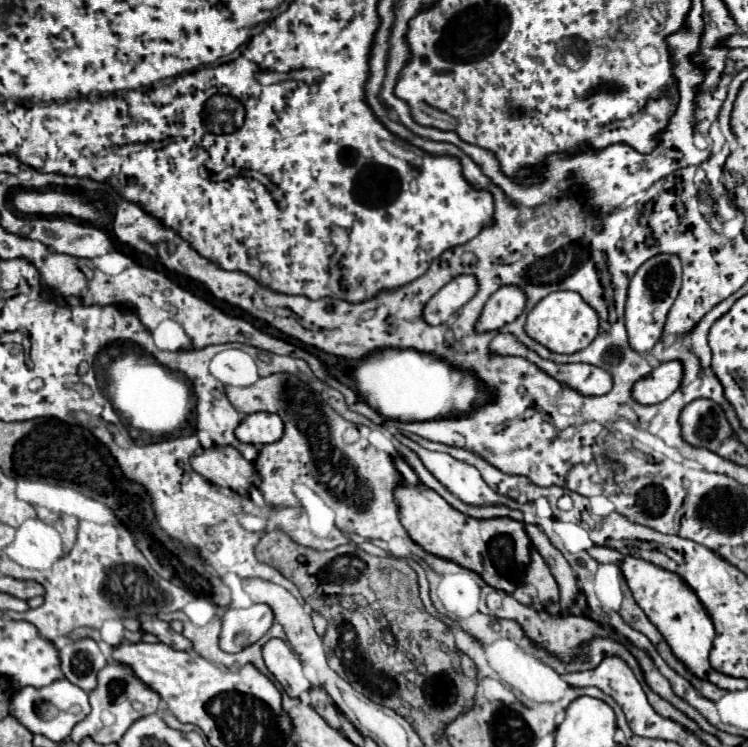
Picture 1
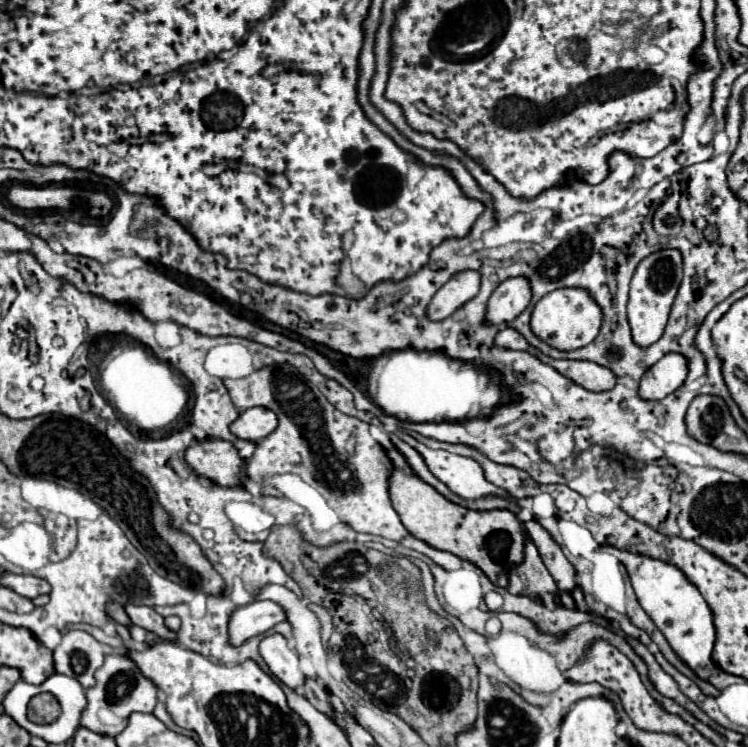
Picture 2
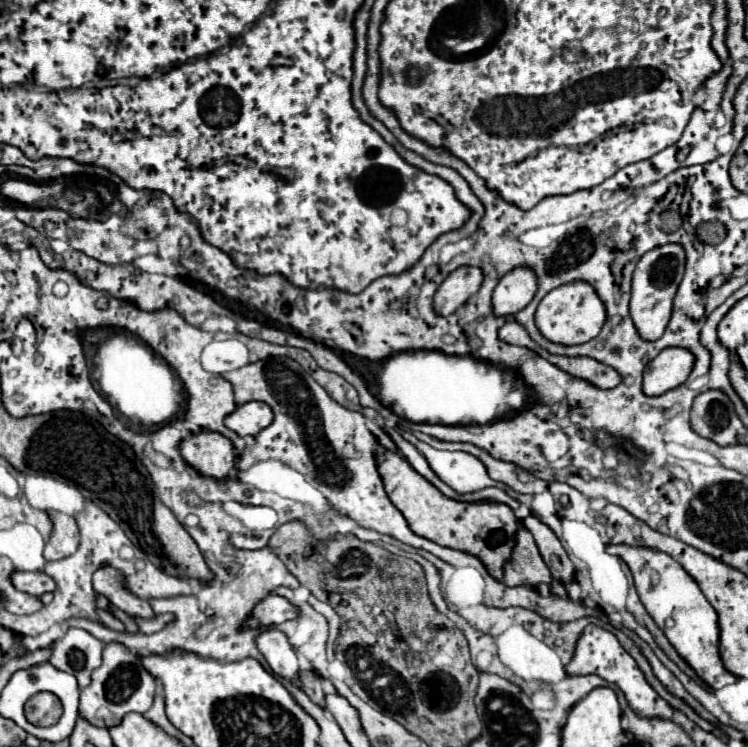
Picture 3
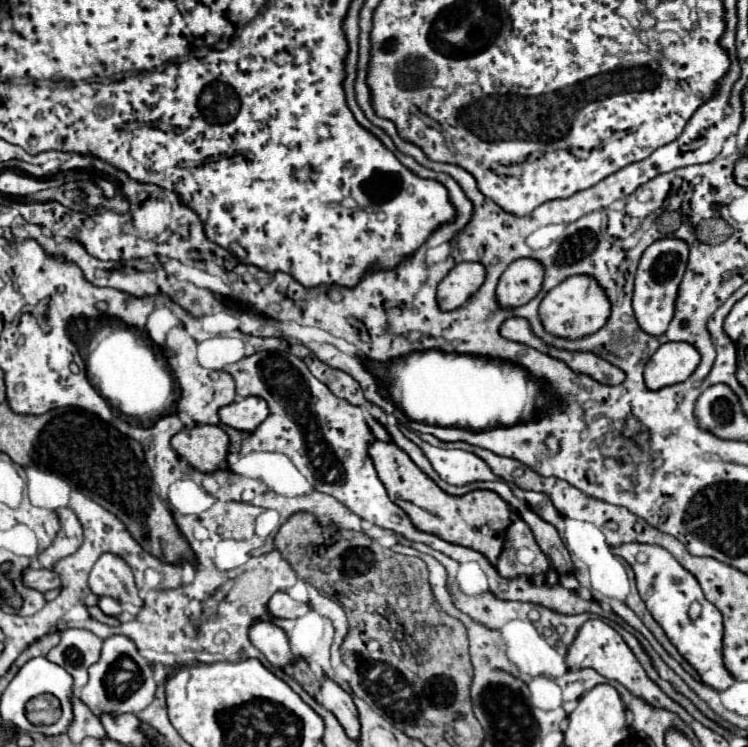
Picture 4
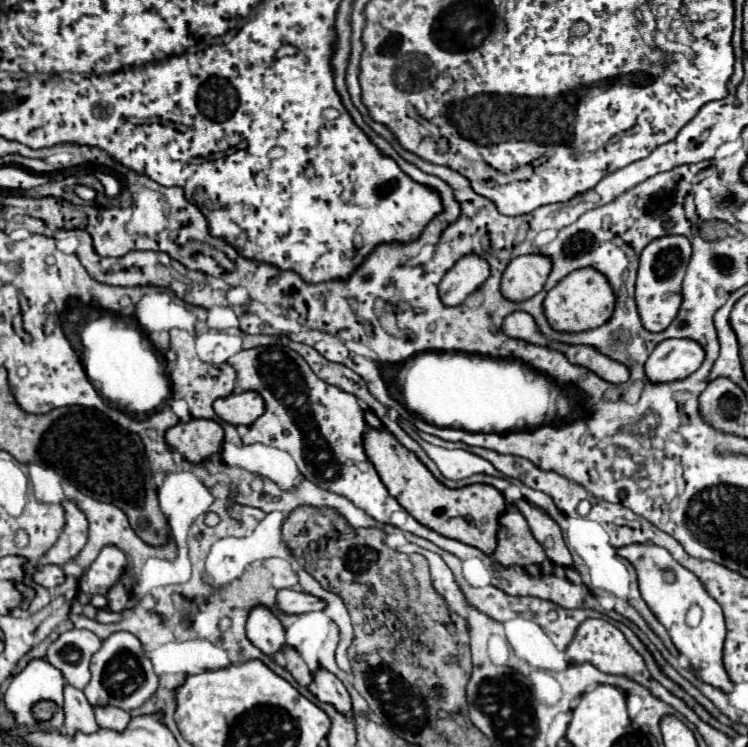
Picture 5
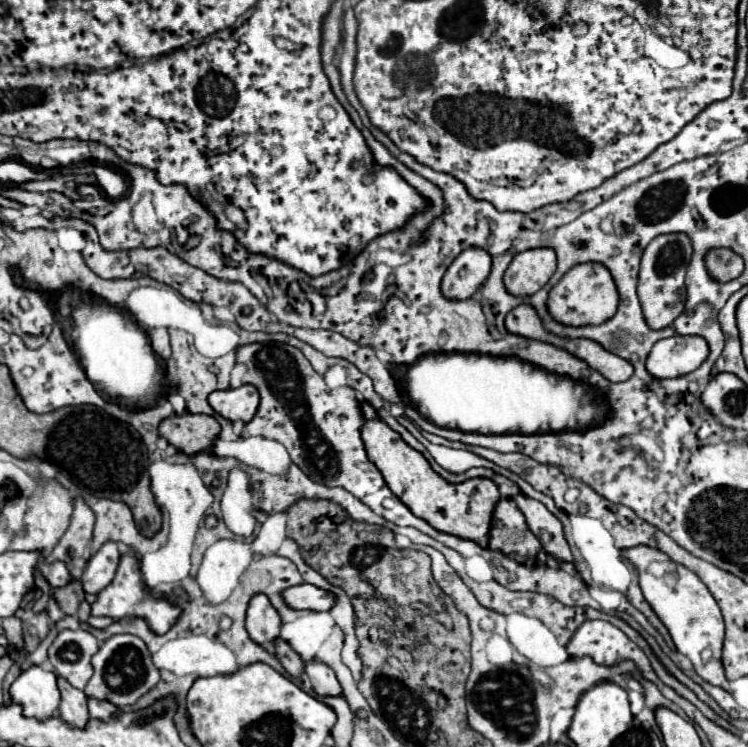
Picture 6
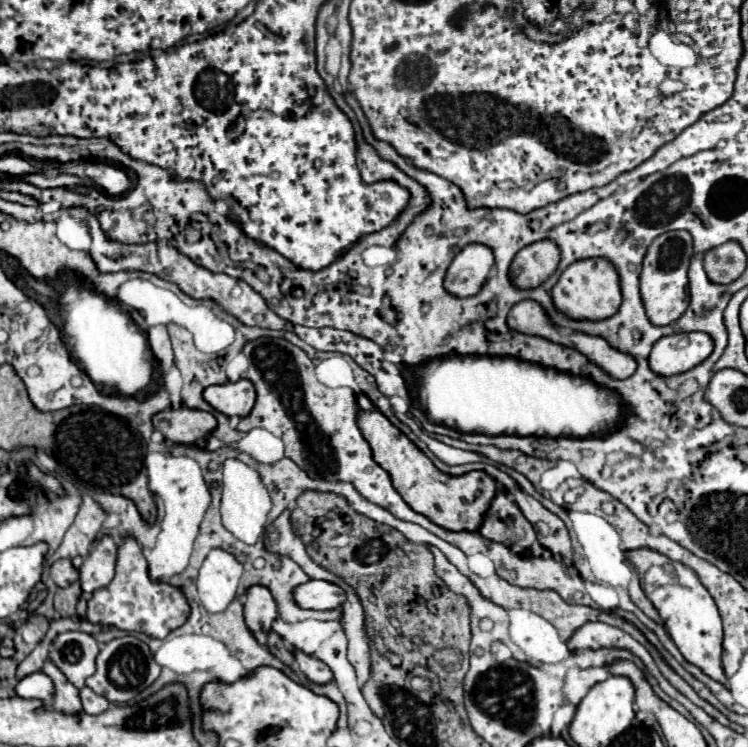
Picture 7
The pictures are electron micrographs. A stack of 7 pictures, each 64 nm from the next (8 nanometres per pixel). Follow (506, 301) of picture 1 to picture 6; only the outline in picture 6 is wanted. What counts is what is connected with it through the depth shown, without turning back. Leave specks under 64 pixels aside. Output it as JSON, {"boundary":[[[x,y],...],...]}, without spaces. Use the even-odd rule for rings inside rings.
{"boundary":[[[532,248],[514,256],[504,284],[510,294],[530,296],[538,292],[556,270],[556,252],[552,248]]]}

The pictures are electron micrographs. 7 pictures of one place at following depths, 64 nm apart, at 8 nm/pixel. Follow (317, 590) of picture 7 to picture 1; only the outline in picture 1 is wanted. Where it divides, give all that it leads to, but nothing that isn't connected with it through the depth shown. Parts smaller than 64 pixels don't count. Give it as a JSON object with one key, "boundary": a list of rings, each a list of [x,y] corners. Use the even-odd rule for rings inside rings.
{"boundary":[[[252,604],[250,608],[228,608],[222,616],[220,648],[224,652],[240,652],[260,640],[274,624],[274,612],[268,604]]]}

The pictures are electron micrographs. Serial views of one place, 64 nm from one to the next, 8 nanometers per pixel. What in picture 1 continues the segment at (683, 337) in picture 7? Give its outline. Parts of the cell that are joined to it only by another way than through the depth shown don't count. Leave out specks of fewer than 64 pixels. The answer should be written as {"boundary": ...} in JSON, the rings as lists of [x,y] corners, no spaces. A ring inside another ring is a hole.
{"boundary":[[[668,360],[664,364],[658,364],[652,374],[640,378],[634,384],[634,400],[650,406],[650,404],[658,404],[662,400],[666,400],[672,392],[678,390],[680,382],[682,382],[684,370],[682,364],[678,360]]]}

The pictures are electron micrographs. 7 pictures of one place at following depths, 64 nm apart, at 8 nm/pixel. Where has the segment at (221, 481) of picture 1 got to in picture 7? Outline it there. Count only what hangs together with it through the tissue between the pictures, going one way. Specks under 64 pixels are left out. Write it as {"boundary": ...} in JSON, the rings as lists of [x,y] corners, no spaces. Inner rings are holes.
{"boundary":[[[182,406],[176,410],[168,408],[164,412],[156,412],[156,416],[152,416],[152,424],[174,444],[194,444],[200,438],[208,438],[216,428],[216,418],[210,412]]]}

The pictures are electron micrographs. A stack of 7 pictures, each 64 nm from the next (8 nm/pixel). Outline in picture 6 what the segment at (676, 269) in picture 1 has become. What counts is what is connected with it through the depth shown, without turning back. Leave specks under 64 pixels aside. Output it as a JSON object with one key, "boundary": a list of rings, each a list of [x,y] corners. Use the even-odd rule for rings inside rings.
{"boundary":[[[662,234],[656,236],[642,254],[640,264],[640,280],[638,280],[638,298],[642,304],[642,312],[646,318],[646,324],[654,330],[670,326],[682,312],[686,304],[686,288],[684,288],[684,276],[688,262],[692,258],[692,242],[686,234]]]}

